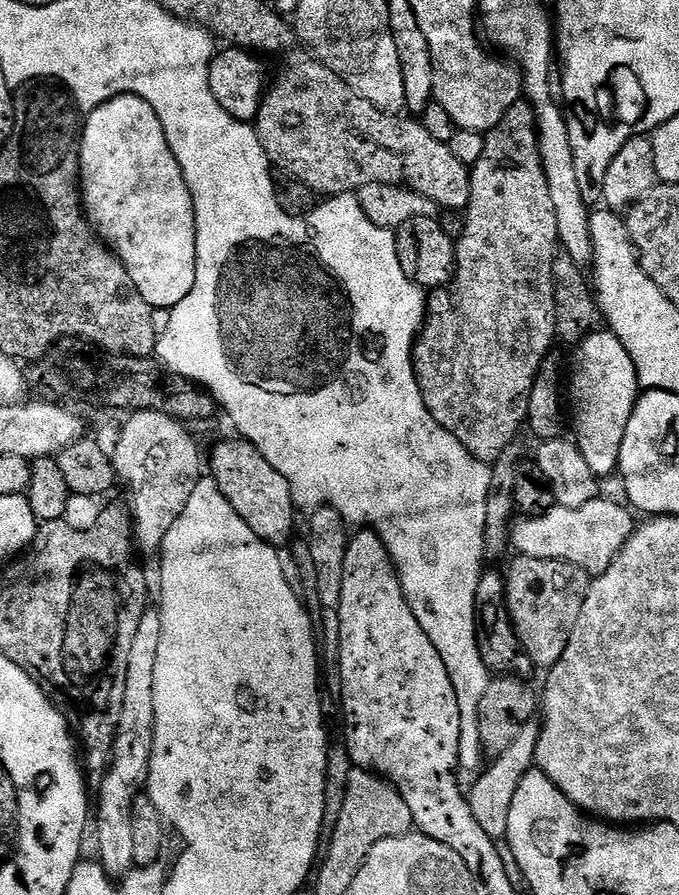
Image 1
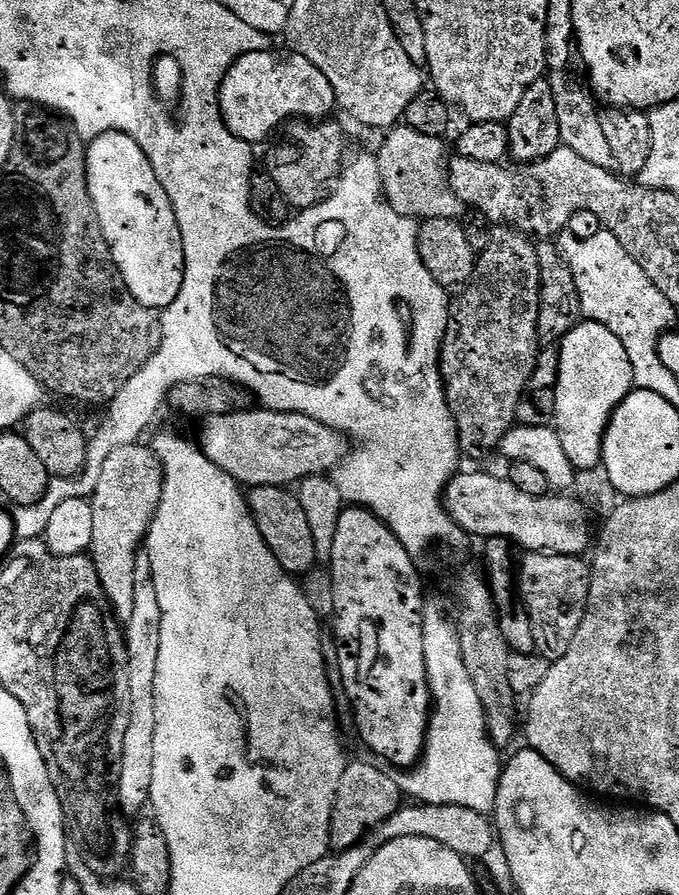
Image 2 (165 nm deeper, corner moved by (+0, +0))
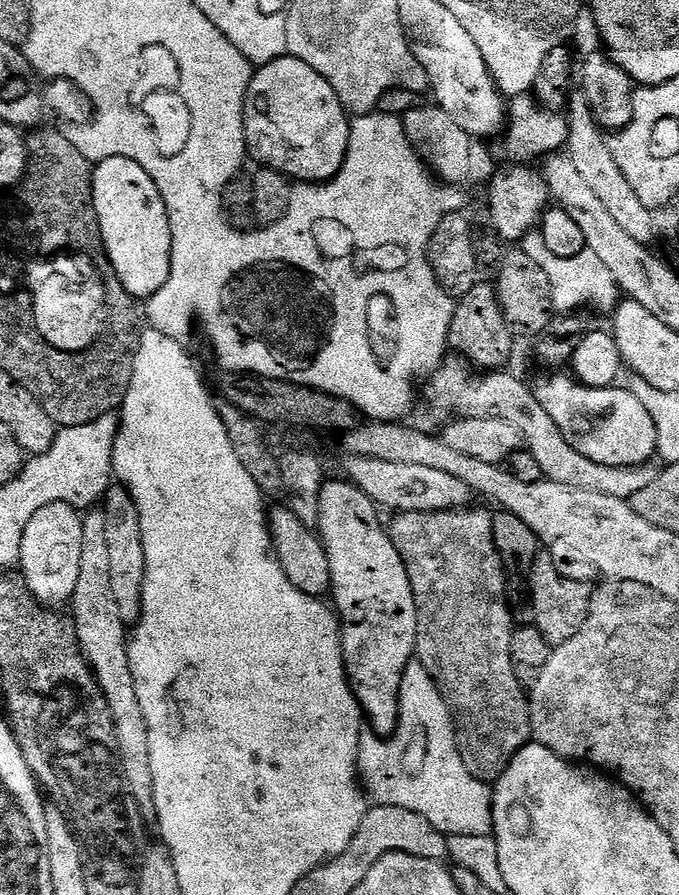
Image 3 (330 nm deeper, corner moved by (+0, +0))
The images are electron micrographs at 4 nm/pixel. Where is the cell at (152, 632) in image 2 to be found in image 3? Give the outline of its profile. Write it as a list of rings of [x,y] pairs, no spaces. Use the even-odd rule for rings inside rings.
[[[109,487],[104,500],[106,542],[110,542],[110,578],[114,586],[114,602],[118,602],[125,625],[135,625],[140,618],[144,579],[146,578],[146,554],[142,538],[140,511],[127,487]]]

